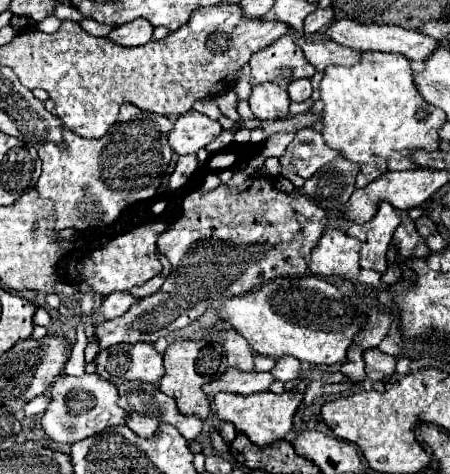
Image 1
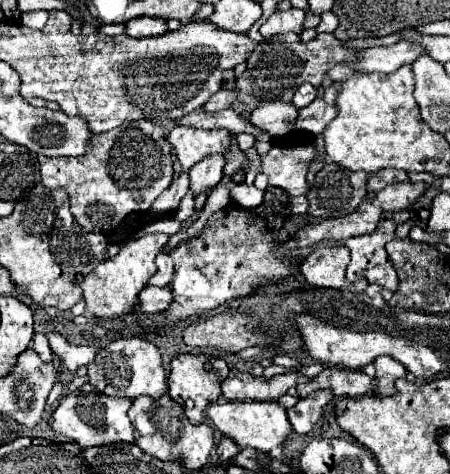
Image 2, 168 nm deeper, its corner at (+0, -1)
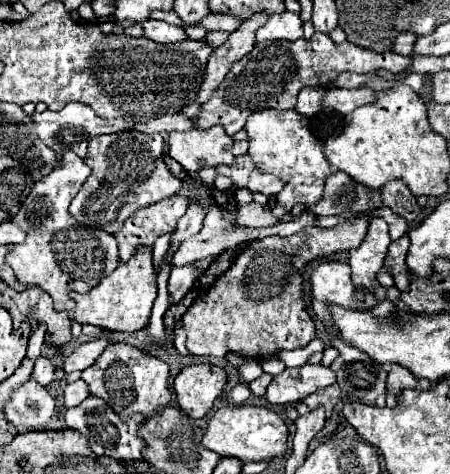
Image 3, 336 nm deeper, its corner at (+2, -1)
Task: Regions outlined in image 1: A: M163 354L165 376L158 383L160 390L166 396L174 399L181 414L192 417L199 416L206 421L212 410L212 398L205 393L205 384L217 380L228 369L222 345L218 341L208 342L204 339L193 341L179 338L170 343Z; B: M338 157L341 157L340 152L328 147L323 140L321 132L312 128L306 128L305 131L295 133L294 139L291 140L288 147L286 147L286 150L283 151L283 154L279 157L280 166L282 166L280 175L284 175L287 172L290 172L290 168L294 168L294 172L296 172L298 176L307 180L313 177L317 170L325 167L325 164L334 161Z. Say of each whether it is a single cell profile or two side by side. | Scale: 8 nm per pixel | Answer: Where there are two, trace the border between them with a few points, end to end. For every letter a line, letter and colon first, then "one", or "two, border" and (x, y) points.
A: one
B: one

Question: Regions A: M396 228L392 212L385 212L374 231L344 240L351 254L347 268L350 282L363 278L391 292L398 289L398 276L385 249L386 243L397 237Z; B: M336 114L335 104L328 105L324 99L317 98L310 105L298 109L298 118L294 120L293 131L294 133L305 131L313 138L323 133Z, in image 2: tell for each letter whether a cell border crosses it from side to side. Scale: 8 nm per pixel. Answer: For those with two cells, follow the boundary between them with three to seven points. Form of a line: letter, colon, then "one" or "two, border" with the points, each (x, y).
A: one
B: one

